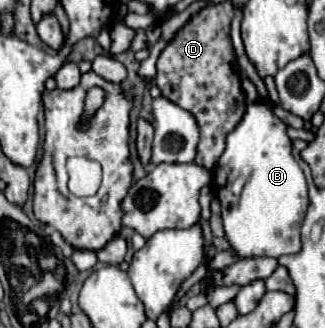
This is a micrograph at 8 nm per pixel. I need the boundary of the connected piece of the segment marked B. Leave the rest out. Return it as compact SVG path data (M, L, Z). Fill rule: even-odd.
M257 101L247 105L247 111L235 131L227 135L227 147L213 171L213 187L221 201L225 235L241 257L281 257L285 253L297 253L301 247L299 229L307 211L307 183L301 167L291 155L291 139L285 129L287 125L273 115L267 103Z

